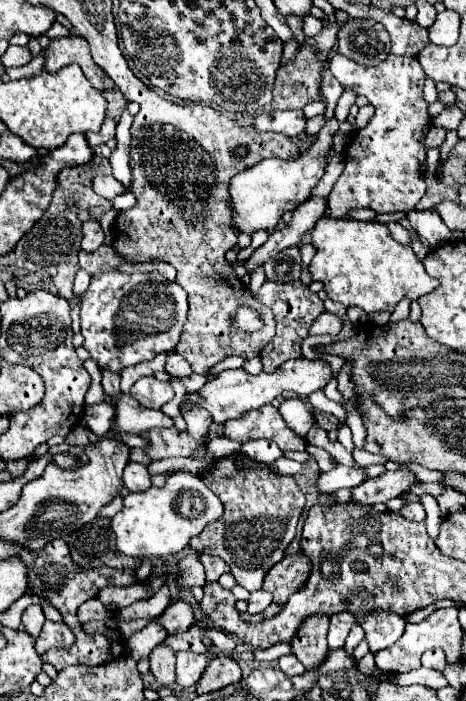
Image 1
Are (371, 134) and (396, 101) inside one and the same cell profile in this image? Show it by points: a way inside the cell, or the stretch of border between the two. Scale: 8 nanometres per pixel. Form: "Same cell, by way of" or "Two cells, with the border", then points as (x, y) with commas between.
Same cell, by way of (386, 122)

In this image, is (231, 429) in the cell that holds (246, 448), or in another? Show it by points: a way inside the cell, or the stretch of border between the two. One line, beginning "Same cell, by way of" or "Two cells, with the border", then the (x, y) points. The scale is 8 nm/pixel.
Two cells, with the border (241, 444), (251, 440), (265, 439), (274, 442), (275, 444), (278, 444), (278, 447), (280, 447), (280, 449), (284, 452)

